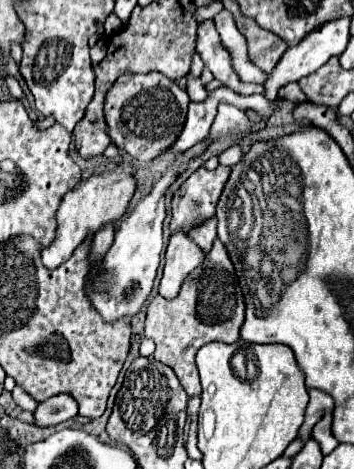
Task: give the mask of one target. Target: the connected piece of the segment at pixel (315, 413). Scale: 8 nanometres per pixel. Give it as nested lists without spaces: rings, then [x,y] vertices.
[[[308,389],[310,393],[310,403],[306,407],[306,421],[302,425],[300,435],[306,435],[306,431],[312,431],[312,427],[322,419],[324,413],[332,413],[334,411],[334,399],[318,389]]]

